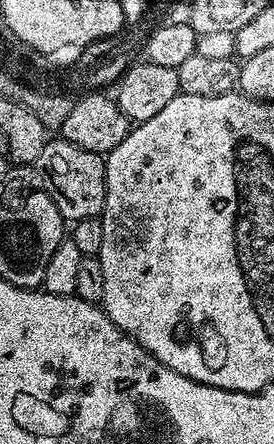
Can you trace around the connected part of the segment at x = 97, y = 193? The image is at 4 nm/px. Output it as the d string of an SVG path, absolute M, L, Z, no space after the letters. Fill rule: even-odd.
M51 139L35 160L34 168L39 169L39 188L49 195L49 199L53 199L57 211L68 222L74 223L87 217L98 218L102 214L107 194L107 162L104 154L85 151L62 139Z

